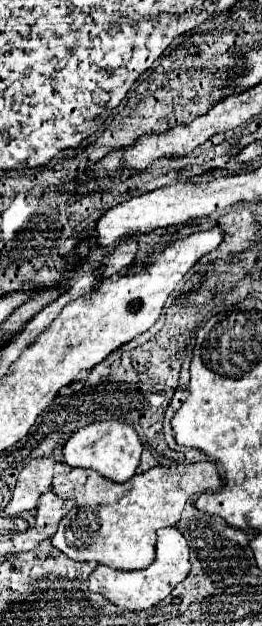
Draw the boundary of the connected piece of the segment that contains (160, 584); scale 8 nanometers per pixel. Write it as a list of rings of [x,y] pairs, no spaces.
[[[164,528],[158,534],[158,550],[156,560],[144,568],[144,570],[116,570],[110,566],[96,566],[90,574],[90,590],[96,594],[102,594],[112,604],[116,604],[122,610],[148,610],[162,602],[190,572],[188,562],[188,542],[180,534],[178,528]]]

